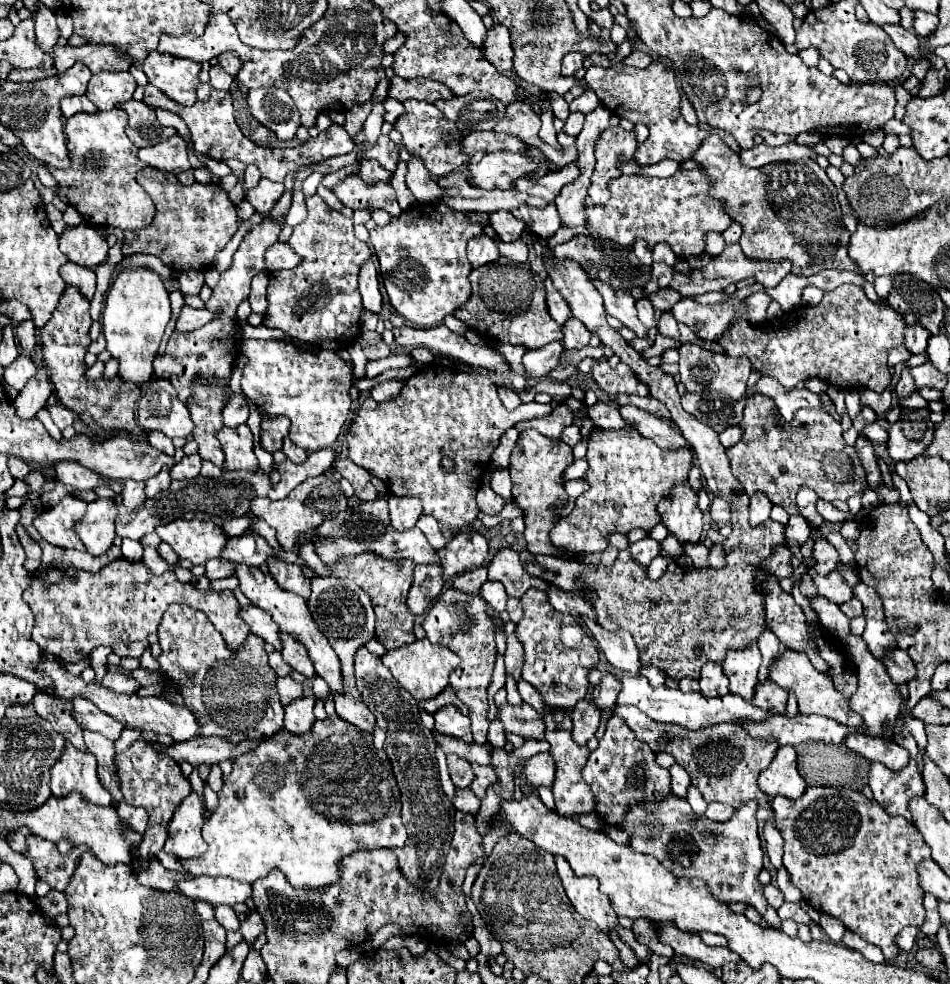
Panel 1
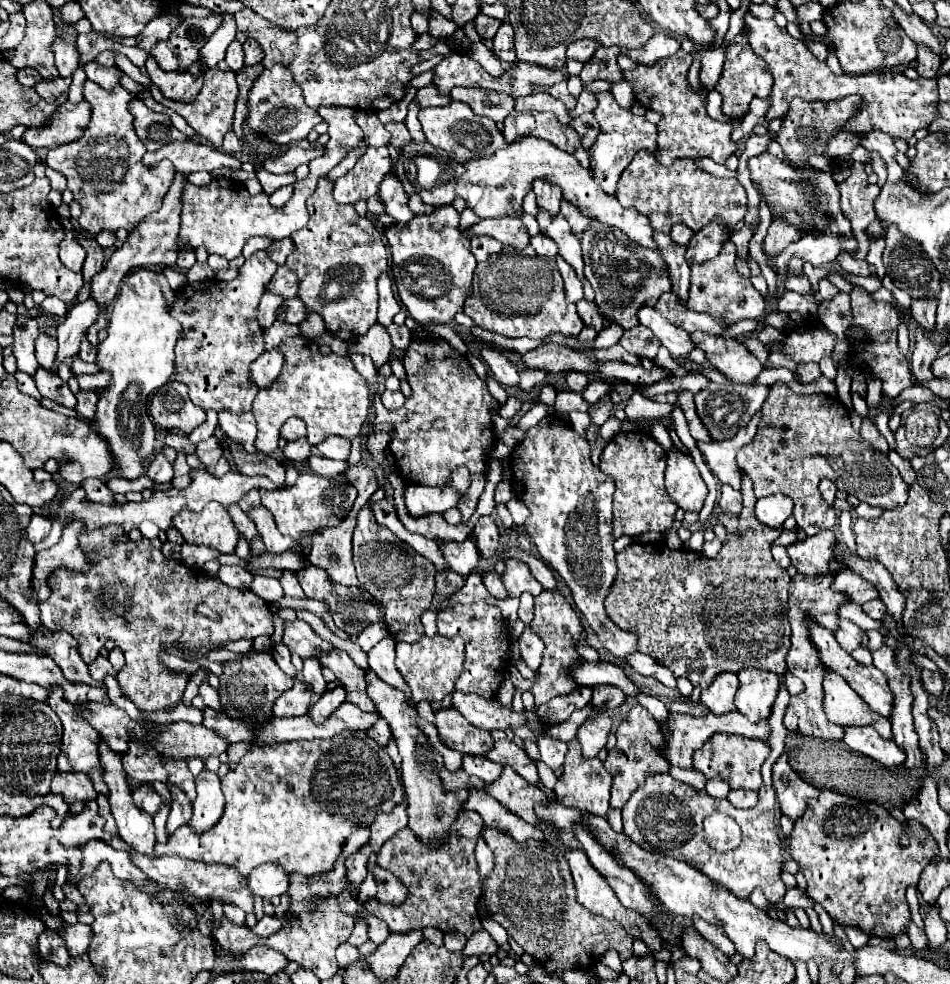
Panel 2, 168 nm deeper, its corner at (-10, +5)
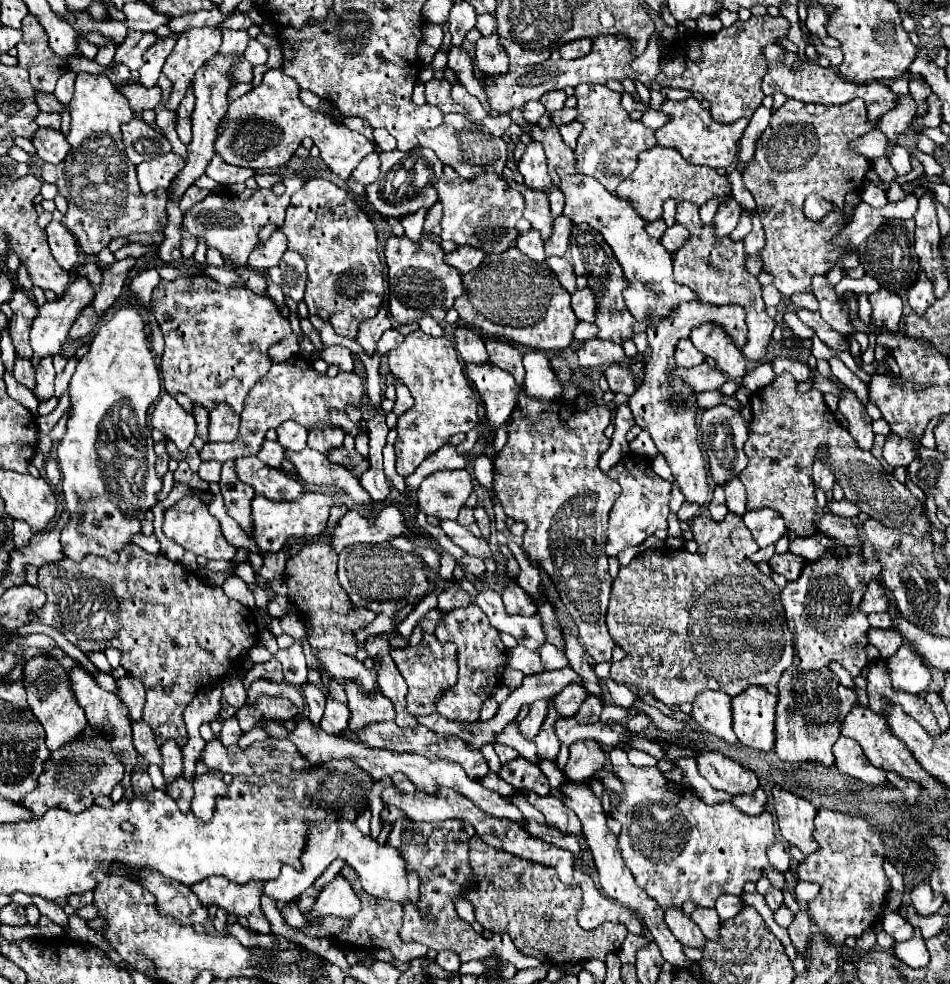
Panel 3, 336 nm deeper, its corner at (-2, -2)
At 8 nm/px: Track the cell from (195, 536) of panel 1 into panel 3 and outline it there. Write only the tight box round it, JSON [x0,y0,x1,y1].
[163,495,237,561]

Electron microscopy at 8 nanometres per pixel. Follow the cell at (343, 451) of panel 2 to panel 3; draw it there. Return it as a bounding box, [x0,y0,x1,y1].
[307,427,345,453]

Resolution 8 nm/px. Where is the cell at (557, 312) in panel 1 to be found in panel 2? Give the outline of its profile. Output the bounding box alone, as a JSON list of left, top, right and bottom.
[557,256,583,302]

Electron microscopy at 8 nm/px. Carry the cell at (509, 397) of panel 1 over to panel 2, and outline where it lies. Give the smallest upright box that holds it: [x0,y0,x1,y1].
[481,348,519,386]

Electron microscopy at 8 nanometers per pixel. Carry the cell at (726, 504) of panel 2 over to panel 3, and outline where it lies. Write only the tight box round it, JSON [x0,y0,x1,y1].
[709,487,727,521]

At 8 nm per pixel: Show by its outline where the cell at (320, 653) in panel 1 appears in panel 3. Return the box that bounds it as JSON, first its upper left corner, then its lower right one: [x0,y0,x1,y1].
[343,681,397,731]

